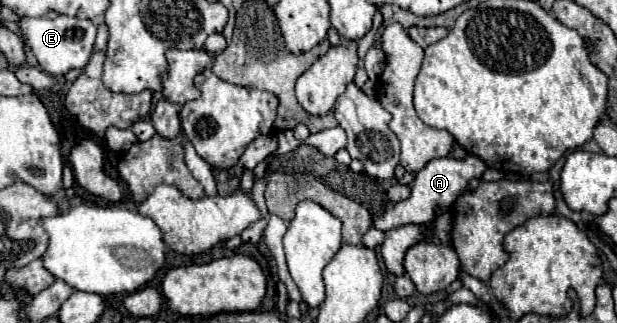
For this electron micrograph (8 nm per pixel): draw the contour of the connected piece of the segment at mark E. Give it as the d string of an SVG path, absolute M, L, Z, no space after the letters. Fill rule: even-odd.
M55 16L55 18L23 18L19 22L27 44L31 46L33 54L39 60L41 70L53 76L63 76L69 70L83 70L89 64L89 58L93 54L95 44L95 32L97 26L91 20L81 18L69 18L69 16ZM75 32L81 32L81 38L73 38Z

